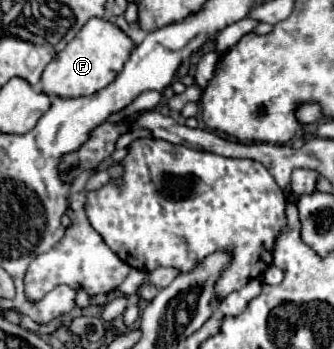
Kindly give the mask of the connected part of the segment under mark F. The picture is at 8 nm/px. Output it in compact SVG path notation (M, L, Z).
M90 19L76 37L46 65L40 85L42 93L56 95L56 97L82 97L92 95L100 89L104 89L108 83L116 79L120 69L124 67L126 59L130 57L134 49L132 39L122 33L116 25L112 25L106 19Z

